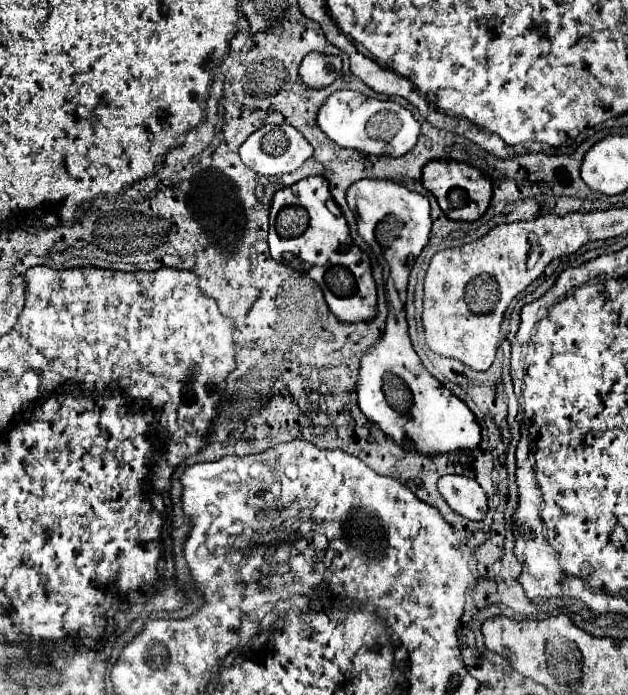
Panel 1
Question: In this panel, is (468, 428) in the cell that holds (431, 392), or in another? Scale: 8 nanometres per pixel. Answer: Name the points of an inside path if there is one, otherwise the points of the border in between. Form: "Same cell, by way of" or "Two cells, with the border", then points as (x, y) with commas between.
Same cell, by way of (455, 422), (467, 425)

